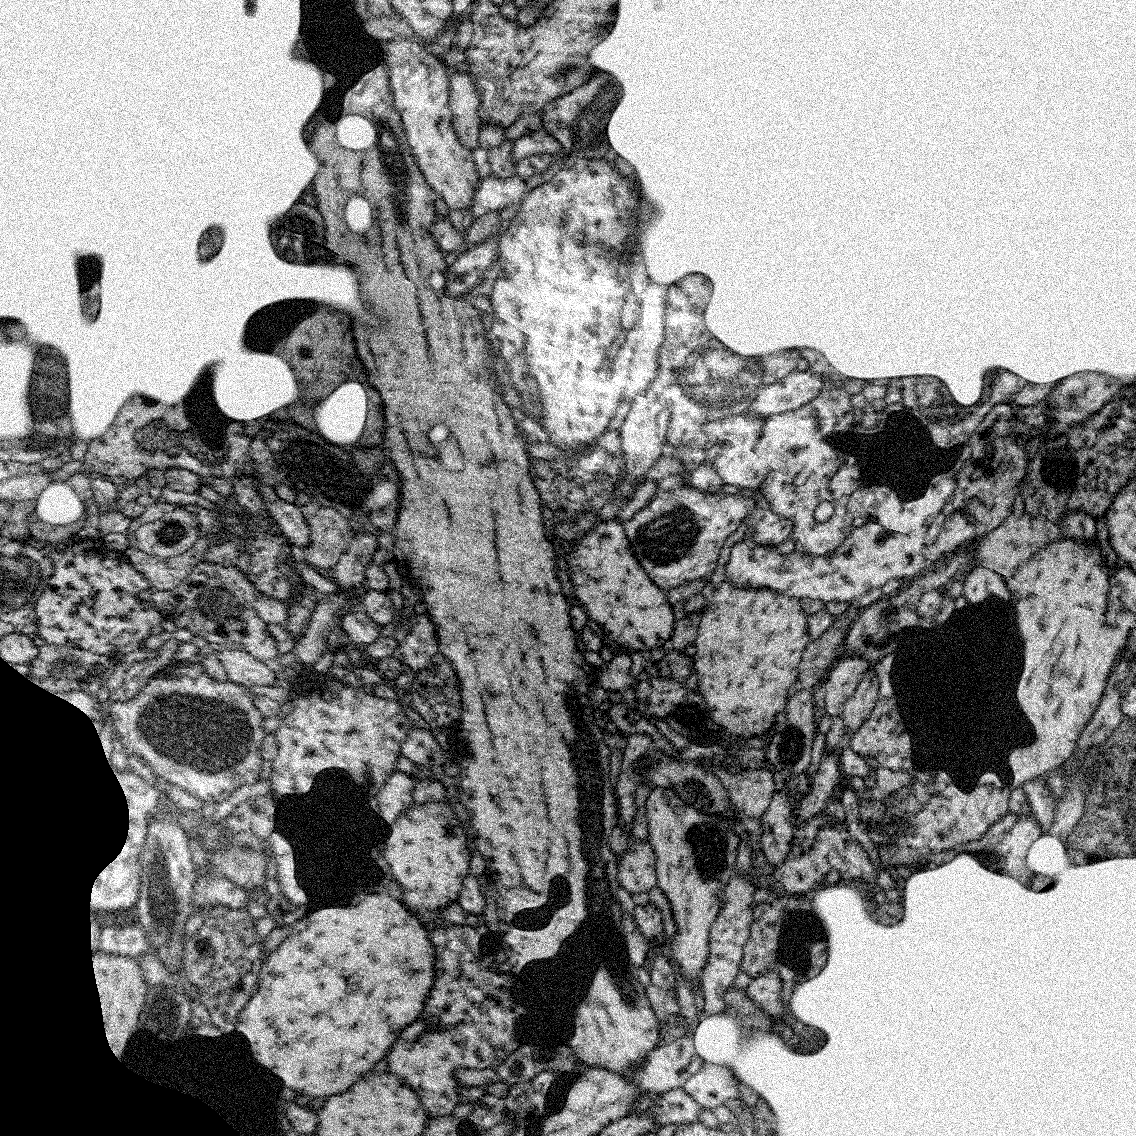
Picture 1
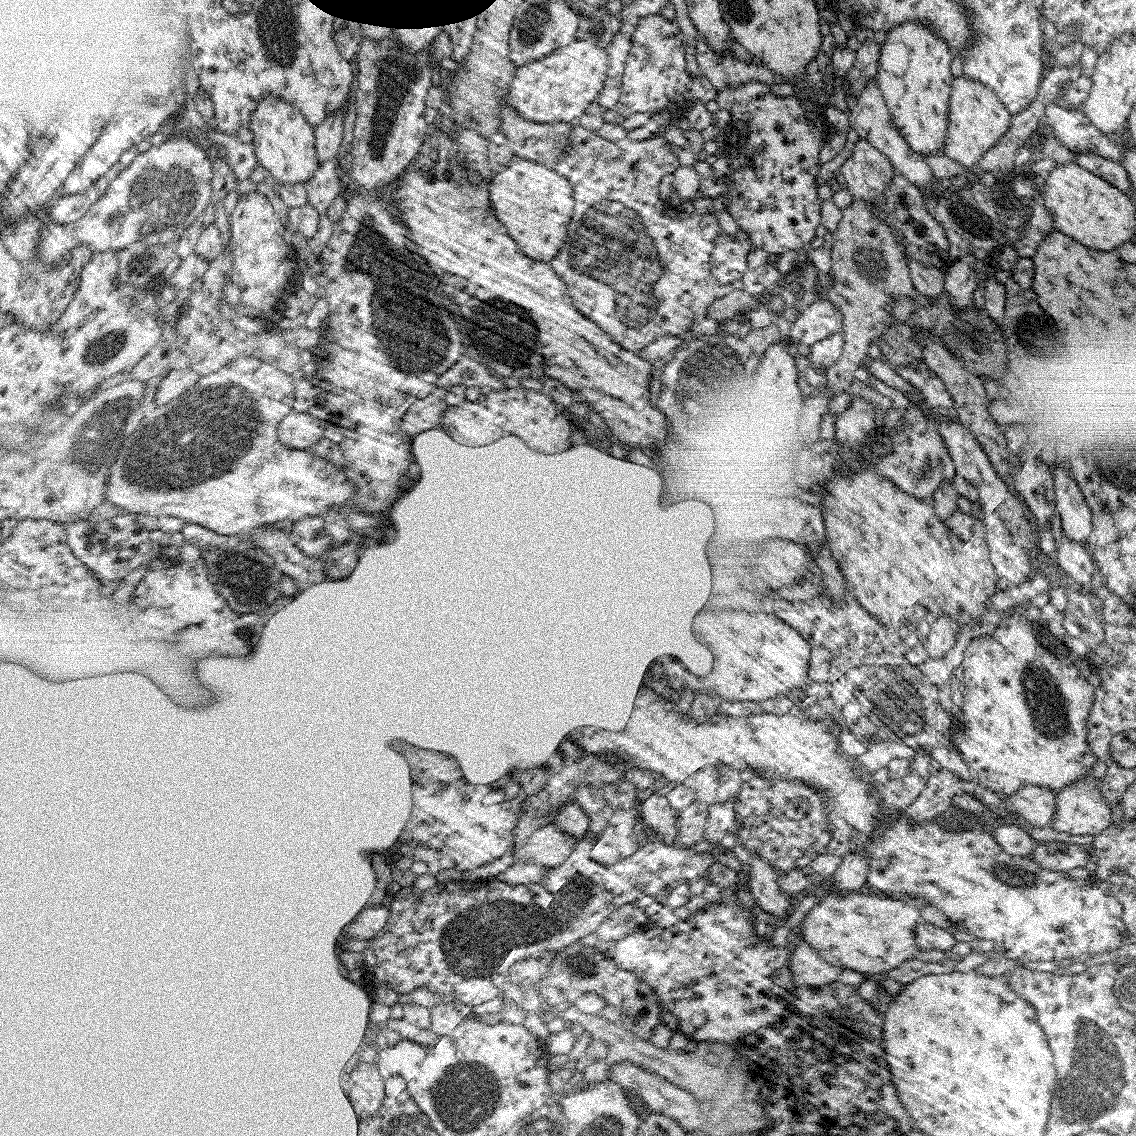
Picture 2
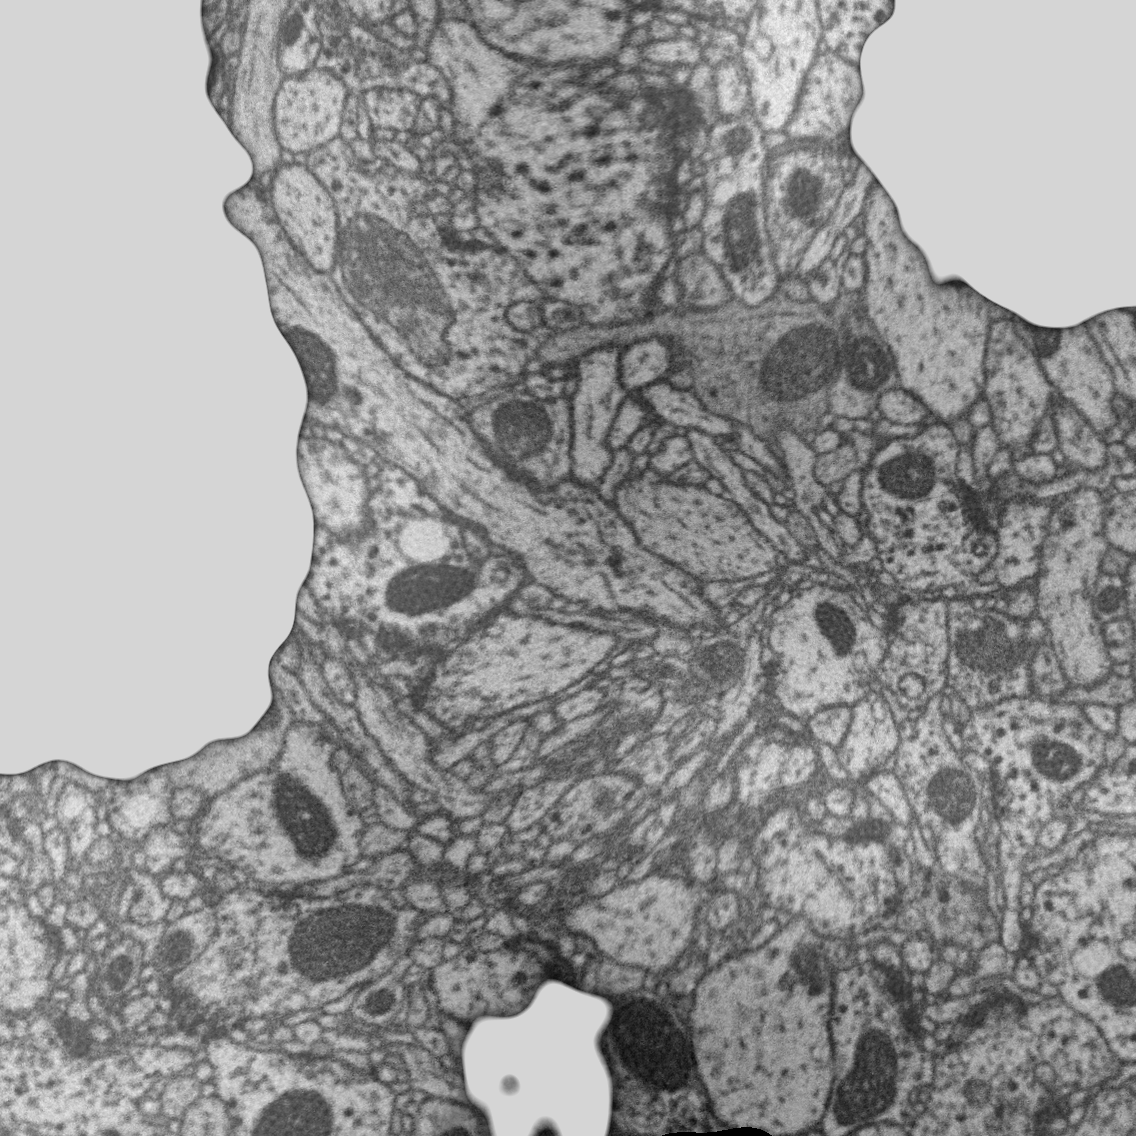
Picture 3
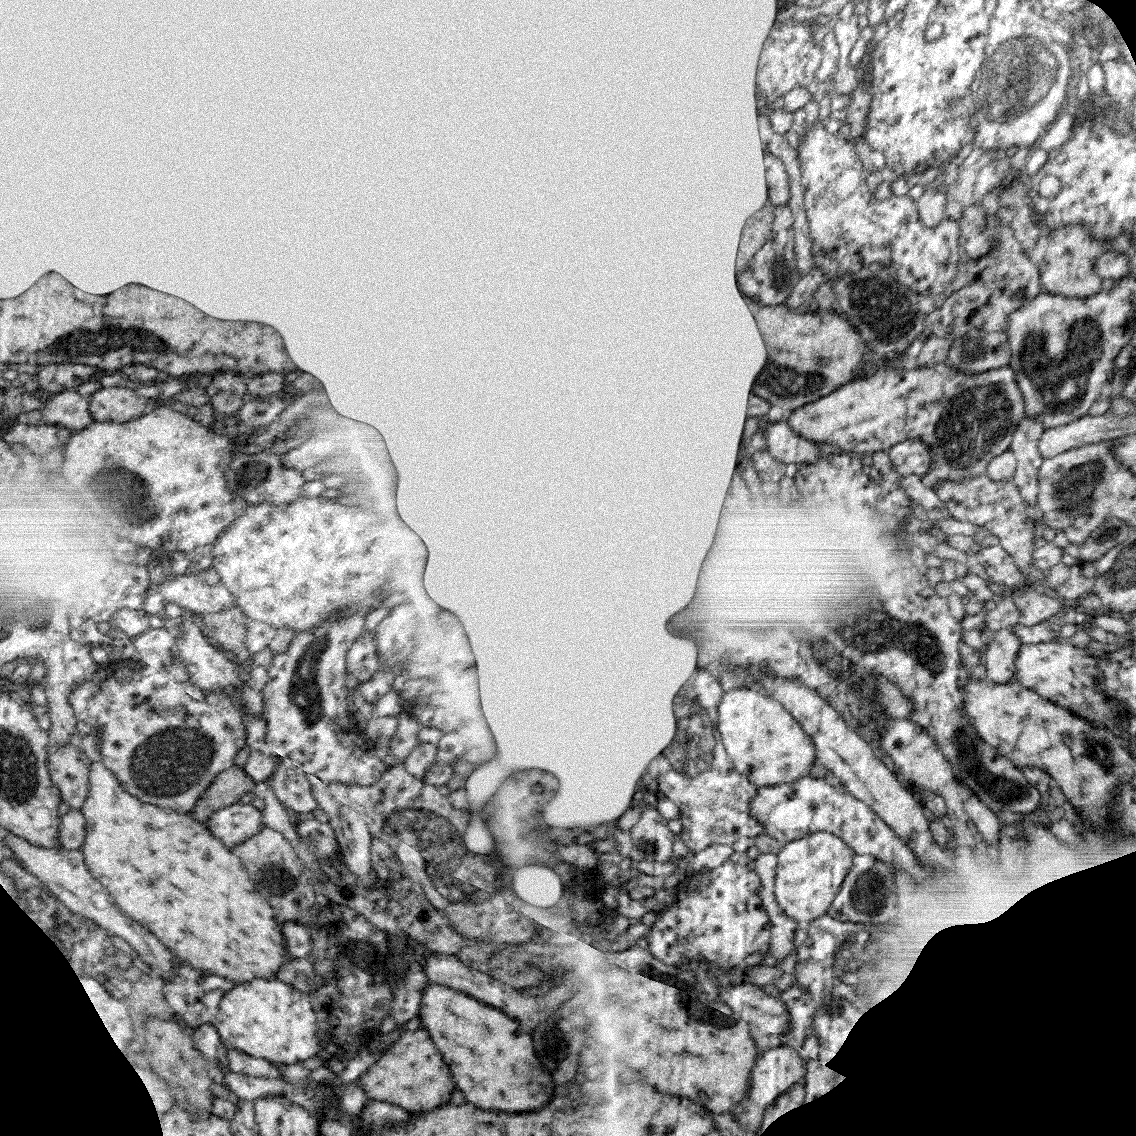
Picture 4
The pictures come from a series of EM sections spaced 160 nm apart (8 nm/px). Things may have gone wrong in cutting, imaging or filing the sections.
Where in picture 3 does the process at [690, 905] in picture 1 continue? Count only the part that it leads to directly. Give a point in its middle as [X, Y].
[825, 646]

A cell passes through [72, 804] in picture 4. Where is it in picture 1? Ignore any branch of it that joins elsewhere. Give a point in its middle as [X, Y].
[960, 812]

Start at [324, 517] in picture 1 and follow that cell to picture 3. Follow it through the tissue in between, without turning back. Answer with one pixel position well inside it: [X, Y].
[380, 840]

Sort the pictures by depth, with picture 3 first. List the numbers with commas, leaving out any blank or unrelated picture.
3, 2, 4, 1

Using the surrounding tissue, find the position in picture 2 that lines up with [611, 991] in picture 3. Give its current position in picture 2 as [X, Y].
[798, 972]

